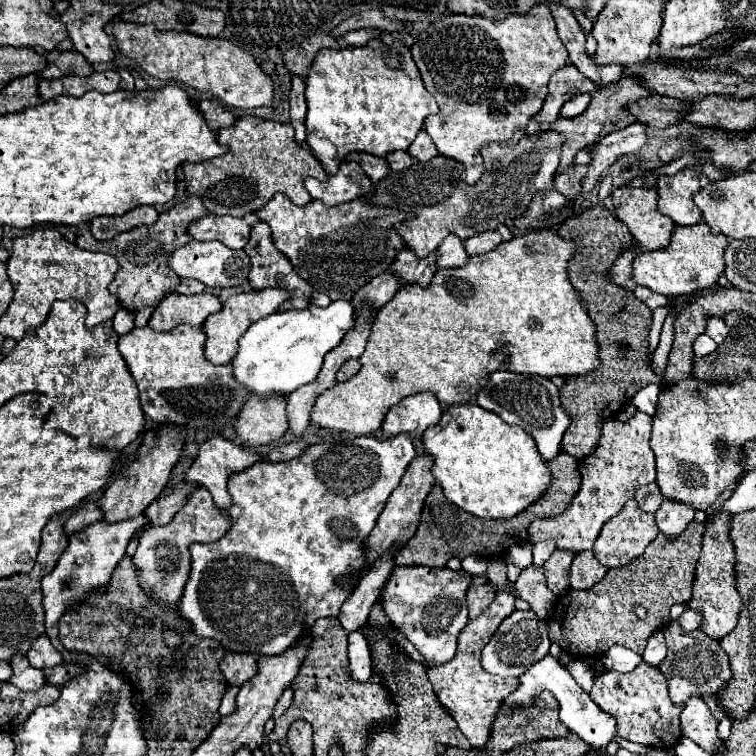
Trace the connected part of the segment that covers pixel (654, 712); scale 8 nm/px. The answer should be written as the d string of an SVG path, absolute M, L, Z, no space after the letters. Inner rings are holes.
M641 663L629 673L605 671L593 681L591 699L599 705L601 711L609 713L617 721L617 733L633 743L641 743L655 749L673 749L681 739L681 721L679 715L683 707L671 703L667 691L667 677L649 663Z

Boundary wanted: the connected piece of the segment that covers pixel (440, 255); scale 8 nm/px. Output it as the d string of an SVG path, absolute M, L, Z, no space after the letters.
M449 235L437 249L437 269L455 269L467 263L469 255L463 251L463 241Z

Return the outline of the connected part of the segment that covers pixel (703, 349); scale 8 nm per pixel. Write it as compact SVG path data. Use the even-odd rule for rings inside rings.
M699 335L699 341L695 341L695 355L697 357L705 357L705 355L709 355L709 353L713 353L715 349L717 349L717 343L709 337L709 335Z

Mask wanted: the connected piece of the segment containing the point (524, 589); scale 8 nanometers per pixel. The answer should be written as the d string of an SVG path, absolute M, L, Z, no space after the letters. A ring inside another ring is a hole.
M527 567L521 571L519 579L515 581L515 593L519 599L527 601L531 609L541 617L547 619L557 603L557 595L547 589L543 567Z

